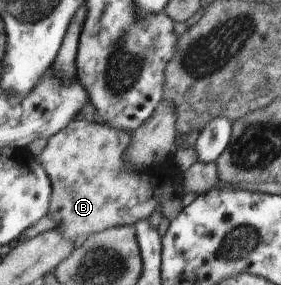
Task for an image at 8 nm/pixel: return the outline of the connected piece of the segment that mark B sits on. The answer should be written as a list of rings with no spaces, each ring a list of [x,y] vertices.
[[[73,120],[67,128],[48,139],[47,145],[37,157],[52,178],[52,204],[48,215],[56,222],[53,229],[68,240],[81,242],[109,228],[134,226],[138,222],[149,219],[160,207],[163,217],[166,217],[170,223],[183,211],[181,198],[186,189],[181,181],[173,182],[173,177],[163,177],[163,181],[159,183],[159,179],[150,179],[149,169],[139,172],[128,170],[126,154],[132,145],[132,135],[133,133],[127,130],[114,128],[111,124],[101,121]]]

